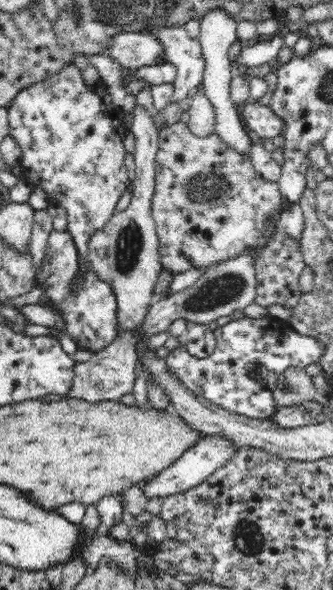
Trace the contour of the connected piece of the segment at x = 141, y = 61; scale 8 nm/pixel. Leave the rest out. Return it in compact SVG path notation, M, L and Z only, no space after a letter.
M119 32L113 36L100 54L115 59L122 67L138 69L157 65L157 58L164 56L165 47L155 35L146 32Z

